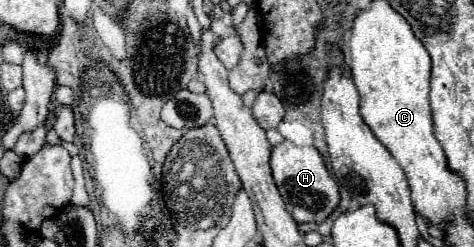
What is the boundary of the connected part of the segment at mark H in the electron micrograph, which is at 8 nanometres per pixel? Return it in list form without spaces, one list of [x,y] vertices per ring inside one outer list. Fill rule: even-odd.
[[[288,140],[272,148],[270,156],[276,188],[286,202],[286,210],[296,222],[324,222],[340,202],[338,184],[328,174],[320,152],[314,146],[296,146]]]

